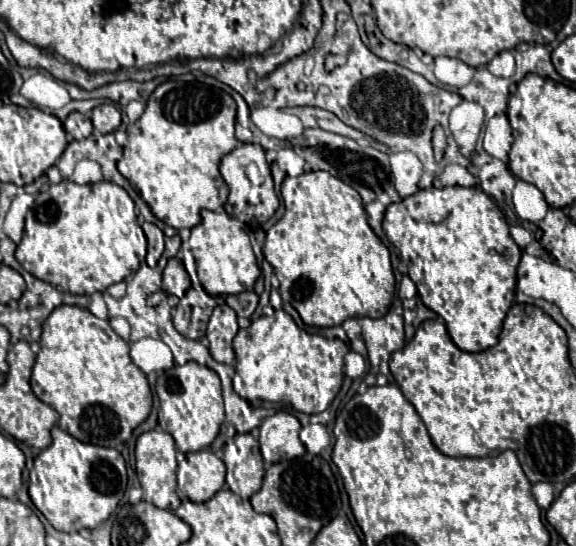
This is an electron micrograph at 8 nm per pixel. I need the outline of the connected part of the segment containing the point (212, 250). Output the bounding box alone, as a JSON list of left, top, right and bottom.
[181,210,260,296]

